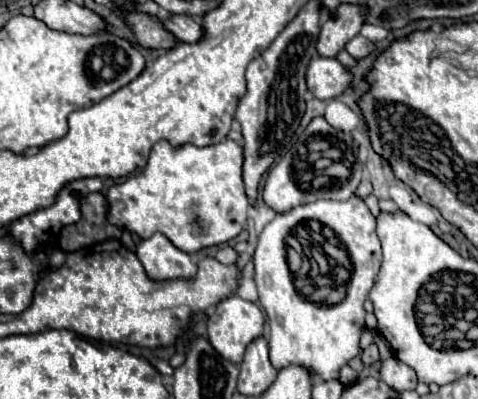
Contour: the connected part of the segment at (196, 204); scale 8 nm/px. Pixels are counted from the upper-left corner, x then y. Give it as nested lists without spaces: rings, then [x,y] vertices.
[[[232,139],[204,149],[194,145],[176,149],[160,141],[152,147],[150,161],[140,175],[108,189],[108,221],[142,239],[160,231],[184,253],[226,243],[244,231],[250,207],[244,193],[242,163],[244,149]]]

